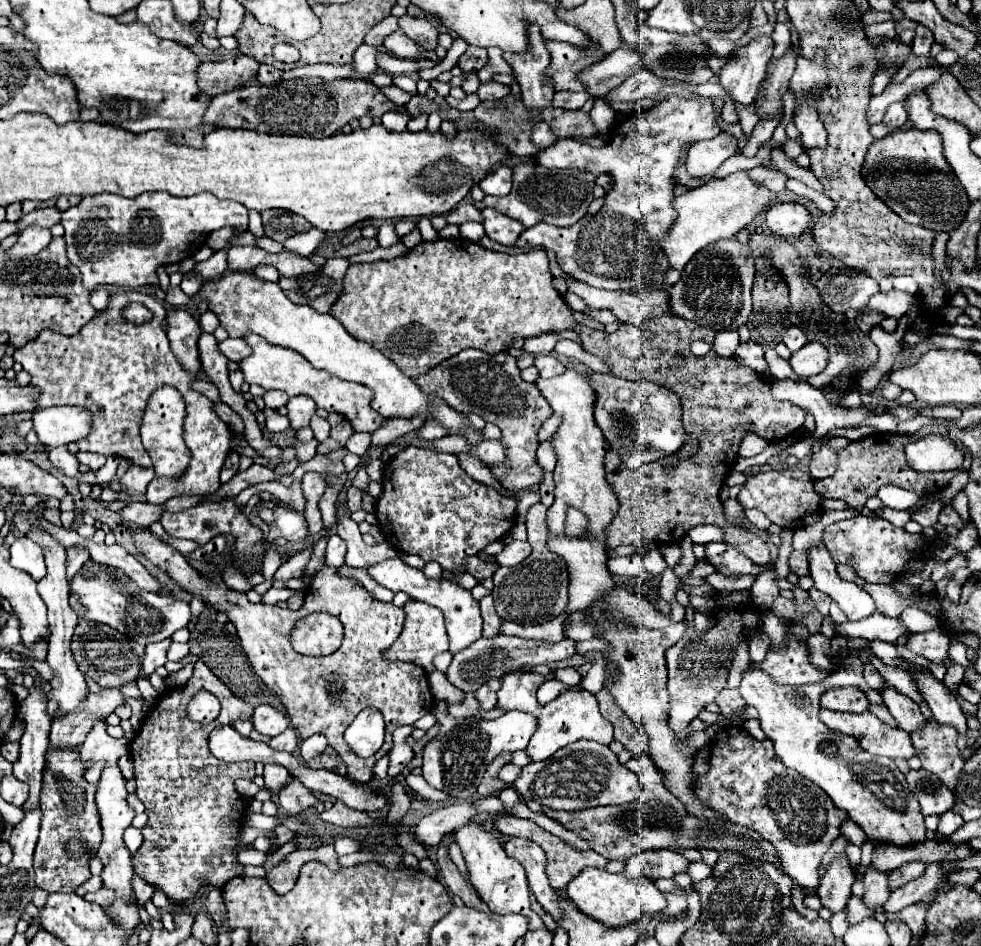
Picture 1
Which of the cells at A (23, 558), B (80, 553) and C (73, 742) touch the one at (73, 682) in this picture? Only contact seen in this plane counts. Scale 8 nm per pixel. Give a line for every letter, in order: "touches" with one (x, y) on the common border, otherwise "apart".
A: touches (43, 555)
B: touches (65, 567)
C: touches (73, 710)

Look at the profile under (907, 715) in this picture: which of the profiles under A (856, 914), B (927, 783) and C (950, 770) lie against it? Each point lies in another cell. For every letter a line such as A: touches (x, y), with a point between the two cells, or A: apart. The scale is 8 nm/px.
A: apart
B: apart
C: touches (919, 729)

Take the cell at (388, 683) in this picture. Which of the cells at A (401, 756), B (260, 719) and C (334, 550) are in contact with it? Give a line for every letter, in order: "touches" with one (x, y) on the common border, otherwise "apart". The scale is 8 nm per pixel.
A: touches (393, 732)
B: touches (287, 717)
C: touches (332, 566)

